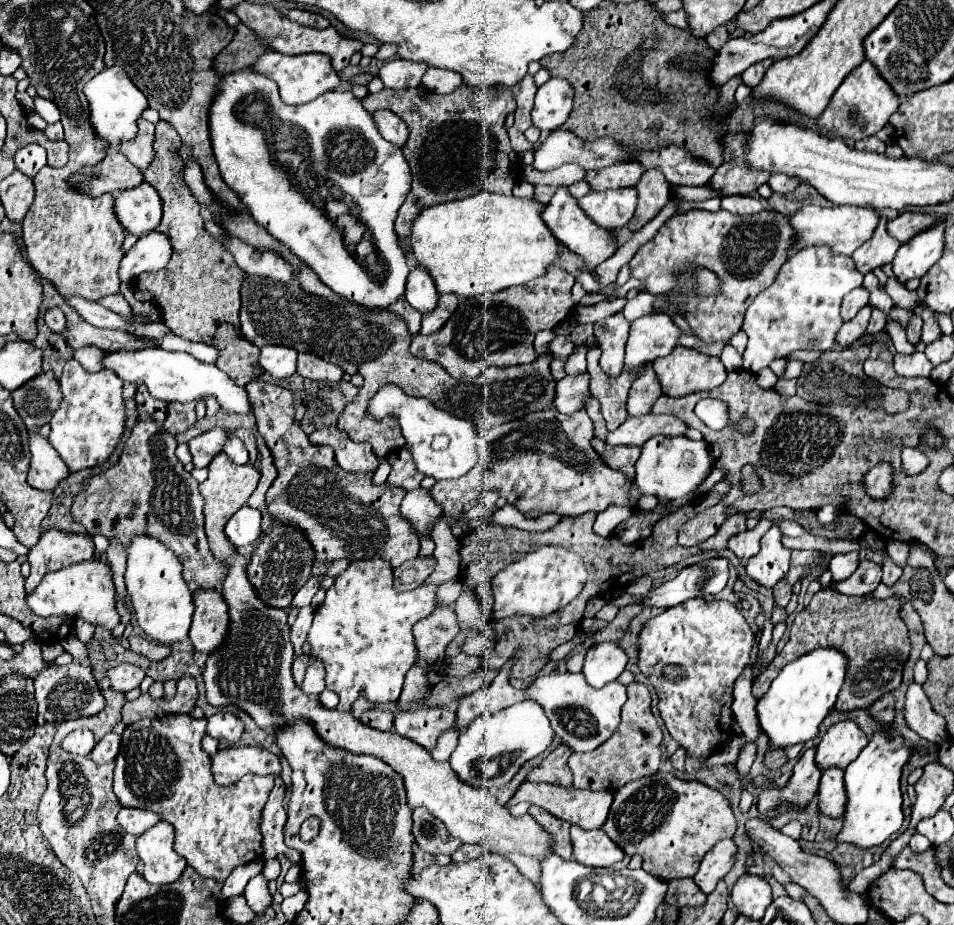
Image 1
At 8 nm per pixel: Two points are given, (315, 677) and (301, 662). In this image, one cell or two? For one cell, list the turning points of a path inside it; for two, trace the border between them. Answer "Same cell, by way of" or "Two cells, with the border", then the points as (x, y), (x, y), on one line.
Two cells, with the border (300, 686), (303, 683), (307, 668), (314, 662), (315, 658)

